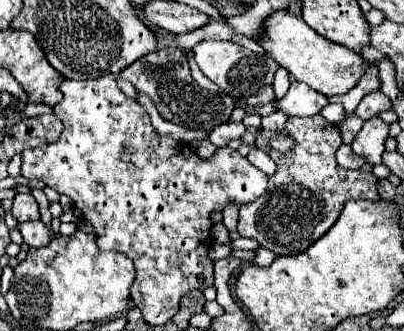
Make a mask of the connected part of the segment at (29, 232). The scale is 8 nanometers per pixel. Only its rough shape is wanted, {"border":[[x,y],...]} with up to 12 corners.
{"border":[[42,221],[20,223],[28,247],[44,247],[56,237]]}

